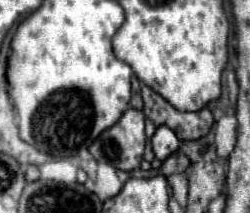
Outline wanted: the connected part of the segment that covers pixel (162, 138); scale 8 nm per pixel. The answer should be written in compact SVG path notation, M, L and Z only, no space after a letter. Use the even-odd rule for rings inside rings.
M158 126L154 136L152 136L152 148L158 160L166 160L172 152L176 152L180 146L180 140L176 138L176 134L170 128Z

